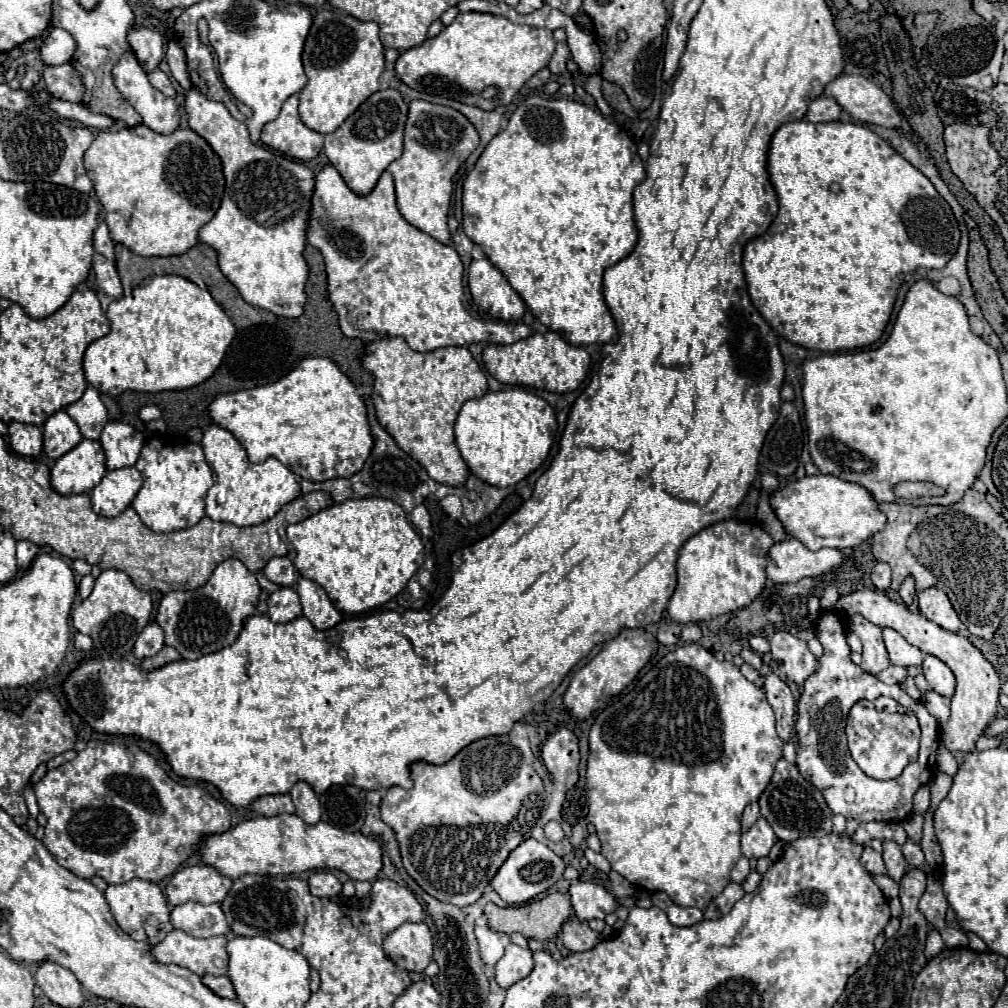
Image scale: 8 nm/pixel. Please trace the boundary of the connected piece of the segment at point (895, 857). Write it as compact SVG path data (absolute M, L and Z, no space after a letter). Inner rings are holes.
M884 840L882 842L882 856L884 856L884 862L886 862L886 868L888 868L888 876L896 882L900 882L900 878L904 876L904 872L908 870L908 862L900 850L900 846L894 842L894 840Z

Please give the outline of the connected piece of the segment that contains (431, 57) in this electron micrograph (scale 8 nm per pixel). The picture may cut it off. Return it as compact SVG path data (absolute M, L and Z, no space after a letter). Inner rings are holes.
M464 12L438 36L402 52L396 60L396 76L418 92L452 98L482 110L496 110L510 104L524 82L548 66L554 46L552 30L512 24L504 16Z

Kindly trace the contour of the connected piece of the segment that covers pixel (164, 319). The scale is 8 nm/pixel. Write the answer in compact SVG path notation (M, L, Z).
M176 274L146 278L132 290L130 296L114 300L108 306L106 316L112 324L110 332L88 346L84 354L84 374L90 386L108 396L118 396L124 390L162 392L198 386L214 374L226 354L226 348L236 336L234 324L220 304L216 304L216 300L210 296L210 292Z

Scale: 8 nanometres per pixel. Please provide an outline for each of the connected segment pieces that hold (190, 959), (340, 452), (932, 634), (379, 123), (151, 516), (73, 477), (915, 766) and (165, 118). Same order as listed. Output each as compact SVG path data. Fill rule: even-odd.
M172 930L160 944L152 946L152 954L162 964L184 966L198 976L228 972L228 938L194 938L182 930Z
M310 356L304 358L288 376L274 384L258 386L252 390L240 390L232 394L222 394L210 404L212 420L230 430L248 454L250 462L264 462L266 458L278 458L296 476L312 482L324 482L332 478L350 478L368 460L374 440L366 416L366 404L356 392L350 378L340 372L340 368L330 358Z
M864 588L860 592L852 592L848 596L840 598L838 608L844 614L862 614L866 620L870 620L876 626L892 628L898 634L904 636L904 640L916 648L920 648L924 654L932 654L940 658L956 676L956 692L952 696L950 704L950 718L942 726L942 742L950 752L970 752L974 748L974 742L982 734L982 730L988 726L988 722L996 716L998 710L998 694L1000 694L1000 678L994 670L994 666L984 658L984 654L962 634L948 632L940 628L938 624L930 622L920 612L912 612L904 602L892 600L886 590L878 588Z
M384 88L372 94L360 108L332 134L324 136L324 152L330 164L340 172L348 188L358 196L366 196L380 180L382 172L402 154L402 130L406 124L408 104L398 90Z
M148 438L136 462L136 468L142 474L144 484L136 494L132 508L150 530L176 532L190 528L202 520L204 500L214 484L214 478L200 444L174 444L162 442L158 438Z
M82 440L56 460L50 484L58 494L90 492L106 474L106 456L98 440Z
M822 612L816 620L816 638L824 646L824 654L818 660L816 672L808 676L808 680L804 680L804 684L800 686L802 692L798 698L796 712L796 766L800 770L800 776L804 776L822 792L834 814L842 814L844 818L854 818L858 822L898 822L898 818L904 820L912 812L912 798L916 790L928 784L928 780L936 772L938 722L926 710L926 706L922 702L914 702L902 686L888 686L878 678L866 674L850 660L850 646L846 642L848 616L844 616L842 612ZM878 696L890 696L904 708L912 710L920 720L922 728L918 760L908 764L904 772L892 780L876 780L866 776L852 760L850 750L846 746L844 728L850 708L862 698L874 700Z
M126 52L118 62L116 68L112 68L112 78L114 84L118 88L118 92L124 96L124 100L128 100L128 104L132 104L132 108L144 118L144 124L148 128L152 128L158 134L170 134L178 128L180 124L180 116L178 116L178 106L174 102L174 98L164 96L160 90L152 88L152 84L148 82L146 72L142 70L142 66L138 64L136 56L132 52Z

